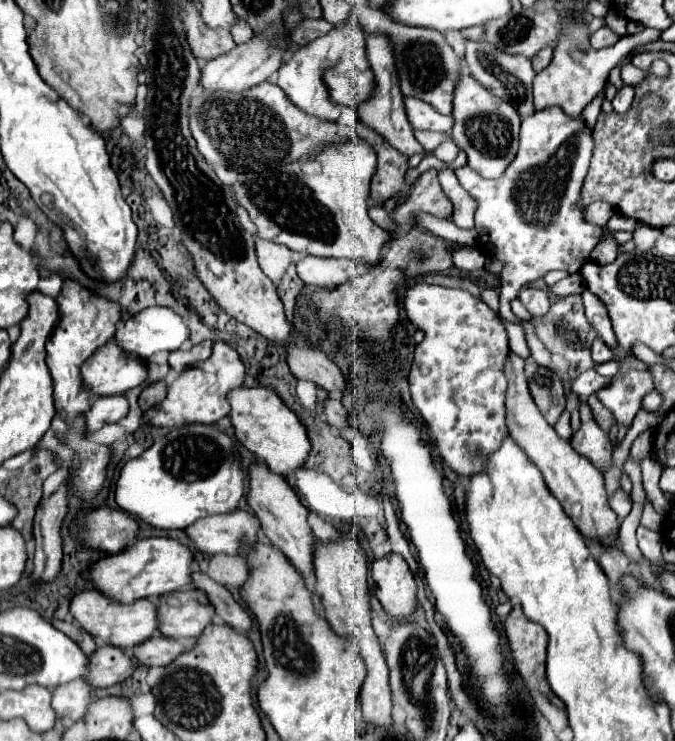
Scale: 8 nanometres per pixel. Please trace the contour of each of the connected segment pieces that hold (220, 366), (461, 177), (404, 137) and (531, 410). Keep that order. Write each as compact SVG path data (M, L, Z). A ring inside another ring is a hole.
M214 342L212 356L200 364L192 364L180 372L180 376L168 386L166 398L154 408L144 412L148 426L174 428L182 424L214 424L228 416L228 390L240 388L244 382L244 364L234 348L224 342Z
M552 106L522 120L520 152L500 180L484 180L468 166L454 170L460 186L478 202L478 248L506 264L500 274L502 318L518 324L518 318L510 310L510 300L518 296L518 290L550 270L578 272L582 260L588 260L590 252L600 242L602 228L586 224L582 206L578 204L592 150L592 130L584 120L580 116L570 118L562 108Z
M366 36L366 48L368 48L368 60L376 76L376 92L372 94L372 100L366 100L358 108L360 122L372 130L376 130L384 140L388 140L390 146L394 146L398 152L404 156L412 154L428 154L420 142L414 138L414 130L406 118L406 108L404 108L404 96L400 92L400 82L396 76L396 66L392 60L392 44L388 44L386 36Z
M508 352L504 374L508 378L508 390L506 390L506 424L510 430L510 436L516 440L516 444L528 454L528 458L538 466L538 470L544 476L546 486L550 492L560 500L564 512L572 518L576 528L594 542L612 544L618 540L618 528L620 522L614 514L614 510L608 506L608 494L604 488L604 476L598 468L592 466L592 462L578 454L568 440L562 440L556 430L544 420L542 412L536 408L528 382L524 376L524 360L516 356L514 352Z

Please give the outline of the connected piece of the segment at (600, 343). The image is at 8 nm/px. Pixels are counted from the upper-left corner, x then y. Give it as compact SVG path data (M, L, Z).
M596 338L594 344L592 344L592 358L596 364L602 364L602 362L608 362L614 358L614 352L604 344L604 340Z

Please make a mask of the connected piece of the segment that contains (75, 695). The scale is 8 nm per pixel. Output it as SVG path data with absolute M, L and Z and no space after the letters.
M72 680L68 684L60 684L52 690L52 708L58 718L80 720L92 702L92 688L84 680Z

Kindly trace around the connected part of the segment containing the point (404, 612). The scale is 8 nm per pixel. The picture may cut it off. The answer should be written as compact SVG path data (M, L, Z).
M388 554L372 562L374 594L390 618L406 620L416 608L416 580L404 558Z

